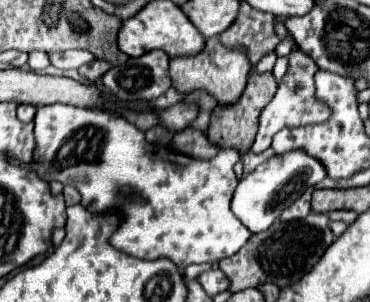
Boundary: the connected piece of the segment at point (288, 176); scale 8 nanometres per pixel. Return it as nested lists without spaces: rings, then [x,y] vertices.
[[[294,149],[282,155],[274,155],[262,165],[258,165],[252,173],[248,173],[244,179],[240,179],[234,199],[232,199],[232,213],[254,233],[266,231],[280,213],[292,205],[300,195],[304,193],[304,187],[316,185],[322,179],[326,179],[328,173],[320,159],[310,157],[304,149]]]

